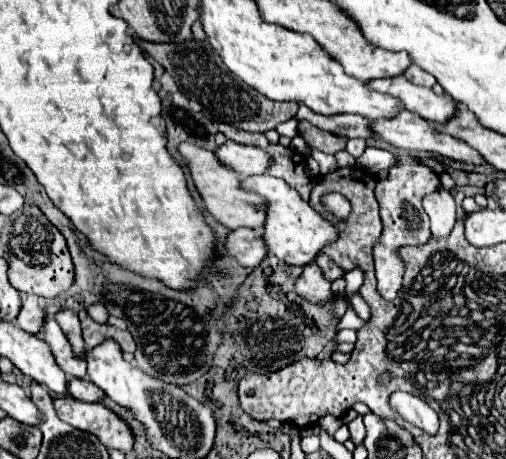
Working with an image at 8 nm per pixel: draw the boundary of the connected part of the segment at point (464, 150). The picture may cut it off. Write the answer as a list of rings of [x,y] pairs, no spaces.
[[[400,112],[400,116],[392,116],[392,120],[368,120],[370,124],[370,130],[374,132],[374,136],[386,140],[388,144],[396,146],[396,148],[402,148],[402,150],[414,150],[414,152],[432,152],[432,154],[438,154],[438,156],[444,156],[444,158],[452,158],[452,160],[460,160],[460,162],[472,162],[472,164],[484,164],[484,158],[474,150],[470,148],[466,142],[454,138],[454,136],[448,136],[448,134],[440,134],[434,130],[434,126],[420,118],[418,114],[414,112]]]

